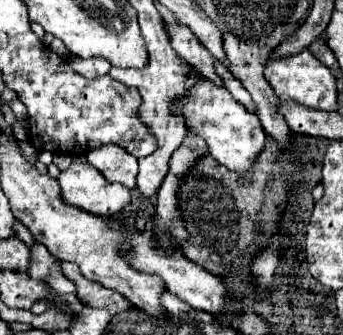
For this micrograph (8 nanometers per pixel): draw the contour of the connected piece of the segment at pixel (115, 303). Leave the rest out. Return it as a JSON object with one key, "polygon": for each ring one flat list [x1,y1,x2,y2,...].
{"polygon":[[61,262,61,270,65,274,65,278,69,278,75,288,77,288,77,298,85,302,85,306,91,308,103,308,109,314,119,314,123,310,129,310,129,300,97,282,87,280,81,272,79,266,73,262]]}

